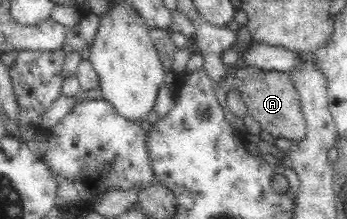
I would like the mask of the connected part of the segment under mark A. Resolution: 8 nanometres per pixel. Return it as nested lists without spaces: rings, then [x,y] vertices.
[[[238,61],[235,66],[225,66],[224,78],[214,83],[214,89],[222,104],[226,104],[231,91],[238,91],[246,105],[248,117],[259,122],[261,128],[276,139],[286,138],[296,143],[305,135],[305,118],[299,92],[289,72],[269,71]]]

